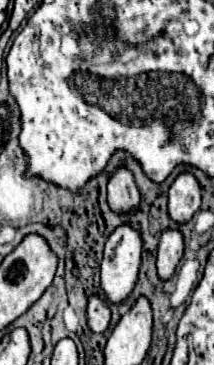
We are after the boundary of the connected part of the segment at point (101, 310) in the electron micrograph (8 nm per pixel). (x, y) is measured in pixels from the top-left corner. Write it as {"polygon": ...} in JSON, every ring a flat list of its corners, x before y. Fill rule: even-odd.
{"polygon":[[90,297,88,301,88,327,92,333,104,333,110,323,110,309,104,299]]}

